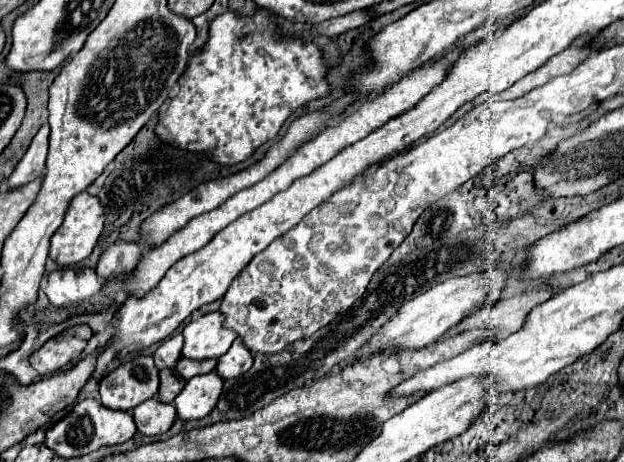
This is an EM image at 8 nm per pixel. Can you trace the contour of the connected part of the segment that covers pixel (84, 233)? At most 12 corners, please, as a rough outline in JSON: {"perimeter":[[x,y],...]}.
{"perimeter":[[86,191],[68,205],[50,239],[50,259],[86,259],[102,233],[104,209]]}

